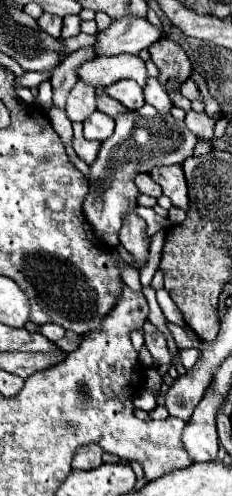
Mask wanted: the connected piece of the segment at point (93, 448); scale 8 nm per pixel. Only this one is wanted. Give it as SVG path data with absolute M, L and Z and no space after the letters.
M98 444L82 446L76 452L74 460L72 460L72 468L76 468L76 470L92 470L92 468L98 468L102 464L102 454L104 454L104 450Z

